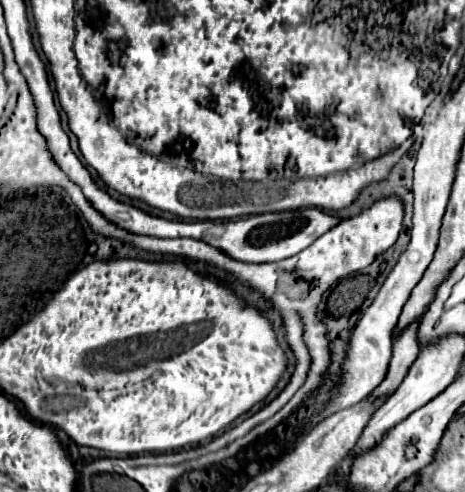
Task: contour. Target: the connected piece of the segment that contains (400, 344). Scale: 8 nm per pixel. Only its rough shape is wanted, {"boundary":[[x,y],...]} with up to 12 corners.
{"boundary":[[418,323],[394,341],[386,379],[368,401],[386,401],[406,377],[420,351]]}

